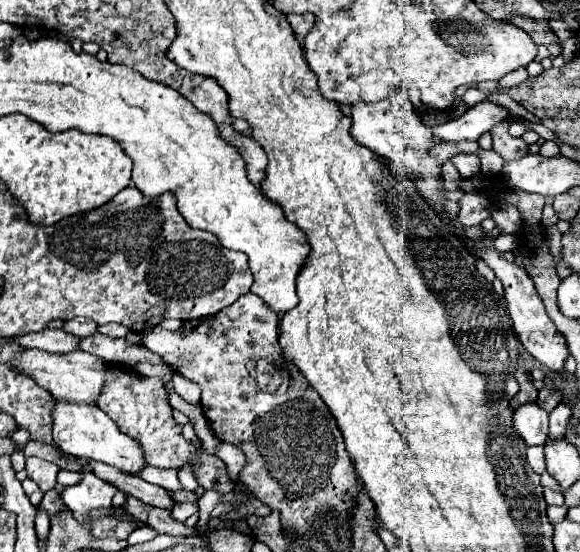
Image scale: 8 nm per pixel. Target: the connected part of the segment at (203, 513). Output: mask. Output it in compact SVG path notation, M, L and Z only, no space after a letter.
M206 490L203 496L199 499L199 520L195 524L194 528L202 530L207 525L210 517L210 513L219 504L222 495L213 490Z

